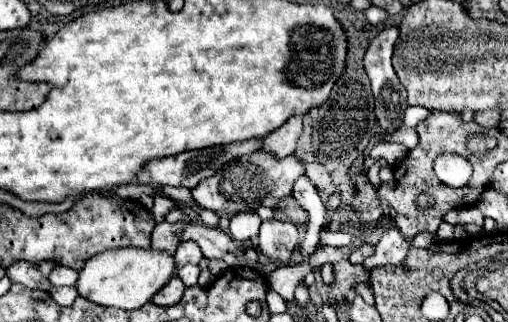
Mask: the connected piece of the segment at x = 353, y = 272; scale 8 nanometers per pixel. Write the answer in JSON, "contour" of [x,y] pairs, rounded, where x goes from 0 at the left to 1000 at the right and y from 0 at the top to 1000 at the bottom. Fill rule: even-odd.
{"contour":[[[673,811],[657,823],[661,835],[661,873],[650,898],[650,935],[673,941],[677,916],[689,891],[697,891],[709,873],[724,873],[724,842],[713,823],[693,823],[689,811]]]}

